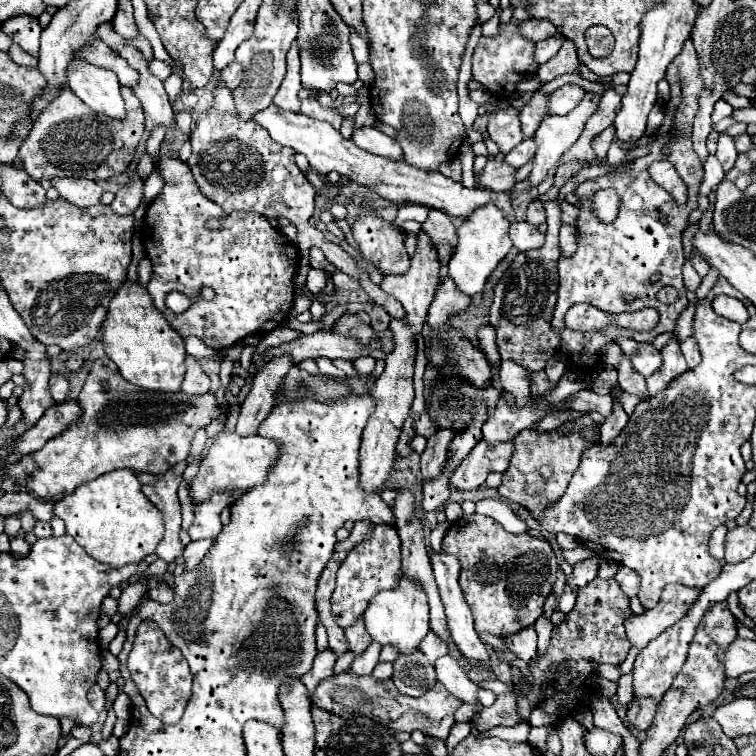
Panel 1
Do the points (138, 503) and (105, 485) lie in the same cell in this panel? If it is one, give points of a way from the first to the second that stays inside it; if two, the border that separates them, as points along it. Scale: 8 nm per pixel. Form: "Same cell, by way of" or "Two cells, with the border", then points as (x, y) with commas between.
Same cell, by way of (122, 496)

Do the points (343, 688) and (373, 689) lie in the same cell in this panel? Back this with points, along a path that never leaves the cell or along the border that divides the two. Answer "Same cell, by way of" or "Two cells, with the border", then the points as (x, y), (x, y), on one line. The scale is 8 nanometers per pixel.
Same cell, by way of (358, 696)

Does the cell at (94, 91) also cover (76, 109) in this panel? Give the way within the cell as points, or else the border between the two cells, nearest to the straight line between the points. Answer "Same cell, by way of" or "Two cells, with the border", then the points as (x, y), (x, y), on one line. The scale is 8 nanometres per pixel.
Two cells, with the border (66, 87), (70, 87), (70, 90), (84, 104), (92, 108), (93, 111), (113, 119), (124, 119), (125, 102), (121, 95), (121, 86)

